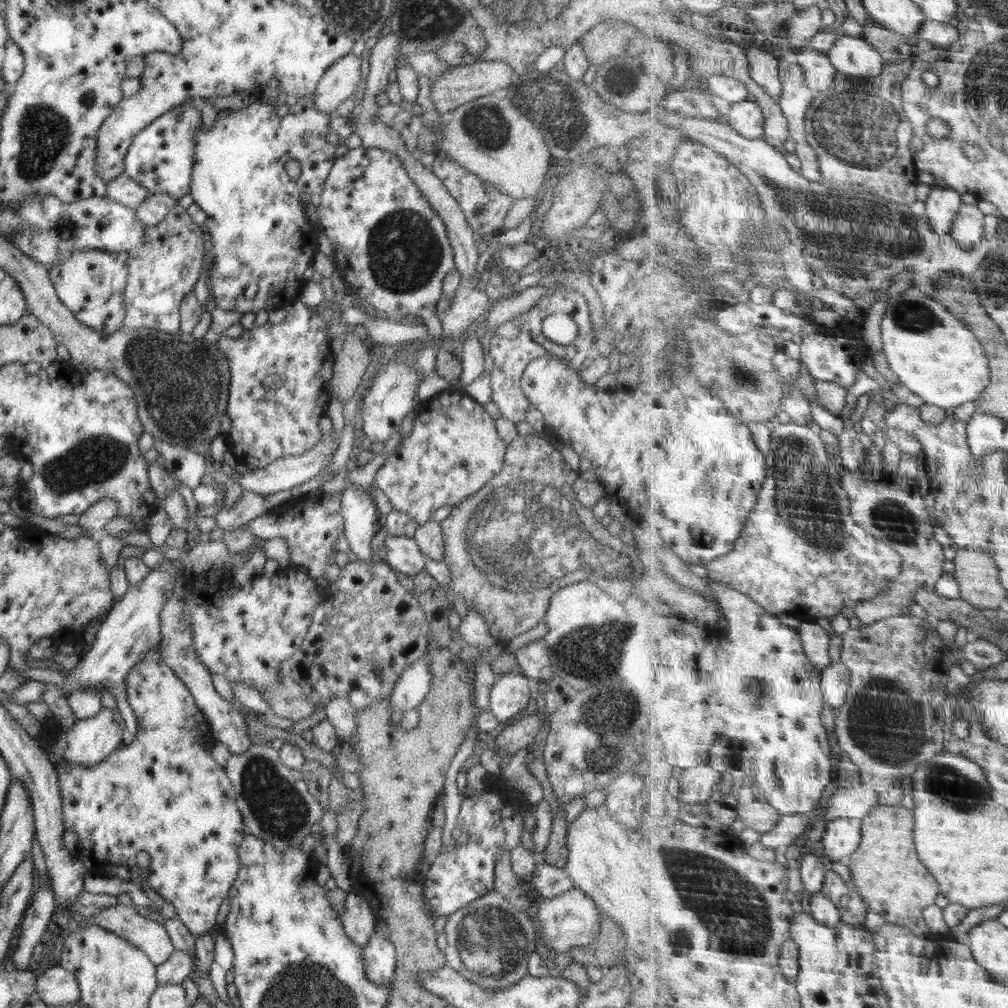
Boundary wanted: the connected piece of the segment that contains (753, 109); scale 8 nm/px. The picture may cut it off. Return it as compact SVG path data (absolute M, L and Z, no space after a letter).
M756 100L733 103L727 122L748 139L765 137L767 121L762 106Z

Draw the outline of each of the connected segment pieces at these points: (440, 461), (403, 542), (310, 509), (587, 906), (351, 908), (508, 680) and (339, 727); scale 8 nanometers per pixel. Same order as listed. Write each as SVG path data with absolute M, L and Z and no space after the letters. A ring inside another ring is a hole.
M451 388L422 403L411 433L376 472L376 486L388 497L393 510L405 512L422 526L438 508L472 496L499 473L506 447L484 406Z
M388 534L384 542L384 560L405 581L425 568L426 556L414 538Z
M315 493L298 498L289 496L279 509L257 516L249 521L247 527L252 534L255 534L257 540L284 538L290 550L290 564L300 567L311 579L315 580L324 574L324 568L334 560L335 554L345 548L343 516L339 512L328 513L323 506L324 501L325 499L318 497Z
M567 890L564 894L543 899L538 905L537 920L542 926L542 940L551 954L568 952L570 947L589 945L598 938L601 925L600 910L582 890Z
M350 891L345 900L344 911L340 915L342 926L346 936L358 946L368 942L369 936L374 931L374 914L370 908L370 902L364 896L357 895Z
M516 672L500 674L492 685L489 697L490 712L500 722L506 722L528 706L531 697L528 679Z
M333 696L325 706L326 718L336 729L336 735L338 735L340 741L350 743L350 741L355 740L355 711L347 698L340 698L339 696Z

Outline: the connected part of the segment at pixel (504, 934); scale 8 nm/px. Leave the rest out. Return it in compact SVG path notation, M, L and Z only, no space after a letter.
M495 890L448 915L445 933L446 966L489 990L500 990L522 980L528 974L528 958L538 949L532 919Z

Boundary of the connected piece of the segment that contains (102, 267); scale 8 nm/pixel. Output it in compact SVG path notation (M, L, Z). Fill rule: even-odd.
M88 249L70 252L62 256L48 272L48 278L56 289L60 302L74 316L92 330L112 333L122 328L125 317L124 289L127 283L127 252L104 252Z

